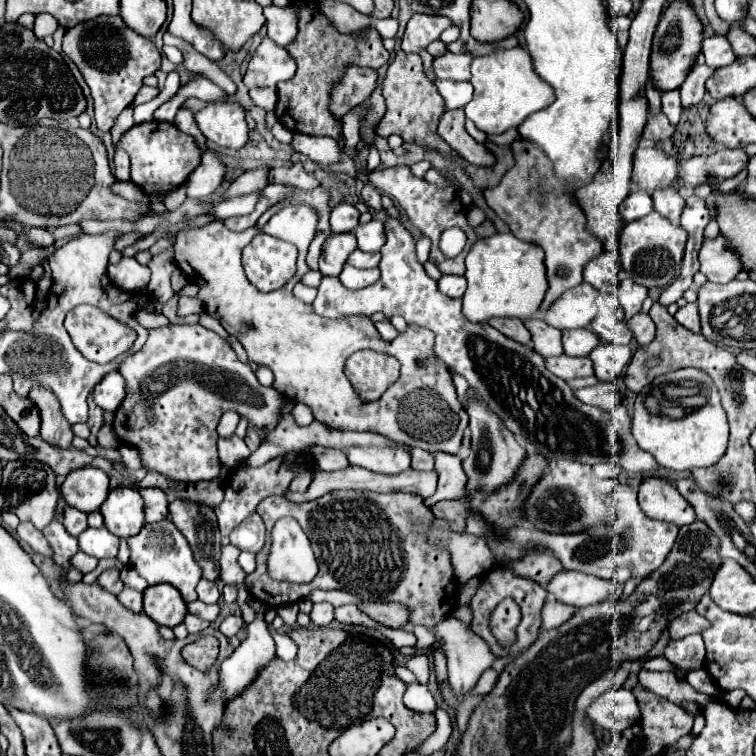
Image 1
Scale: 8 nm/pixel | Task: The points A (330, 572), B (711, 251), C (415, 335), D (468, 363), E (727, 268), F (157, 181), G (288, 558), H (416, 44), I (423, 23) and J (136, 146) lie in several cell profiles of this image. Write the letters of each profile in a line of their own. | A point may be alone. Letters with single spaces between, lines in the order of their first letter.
A
B E
C
D
F J
G
H I

